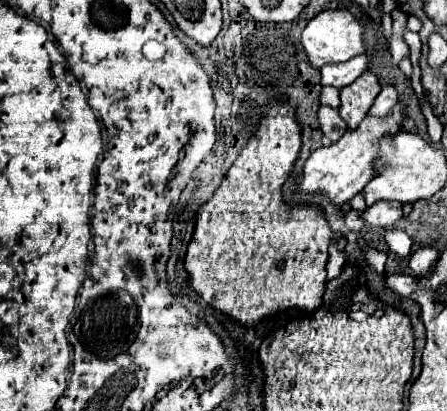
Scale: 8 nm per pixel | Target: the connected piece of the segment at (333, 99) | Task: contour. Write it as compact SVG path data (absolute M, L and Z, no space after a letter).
M323 87L323 91L321 91L321 103L327 105L327 107L337 109L339 107L339 89Z

